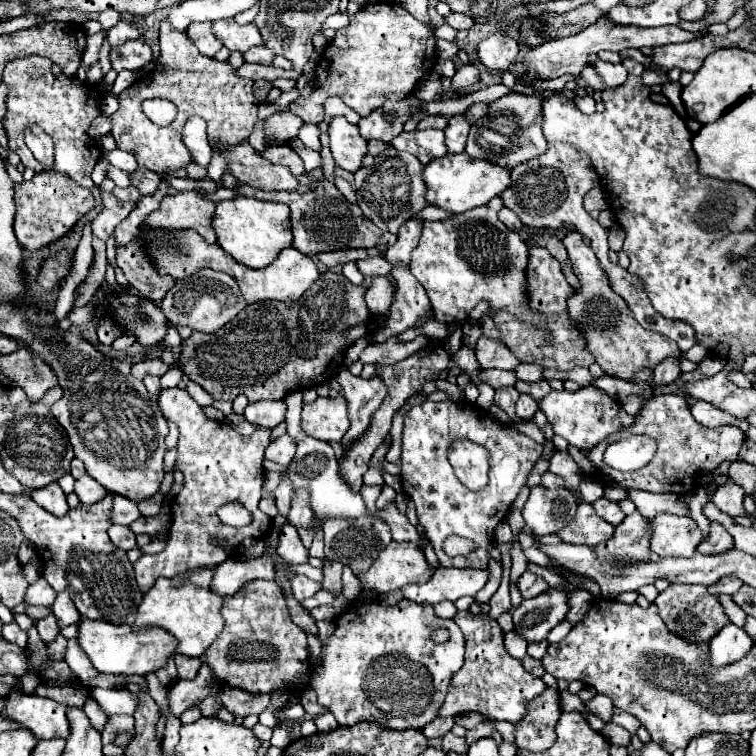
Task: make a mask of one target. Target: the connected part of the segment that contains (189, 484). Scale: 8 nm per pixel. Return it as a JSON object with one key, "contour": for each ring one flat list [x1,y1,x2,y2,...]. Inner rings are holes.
{"contour":[[165,389,159,395,159,409,167,421,179,427,175,467,183,473,185,481,171,507,173,521,165,549,157,555,141,555,135,563,135,579,143,593,153,587,157,577,175,577,195,569,215,569,219,563,233,557,227,547,235,549,247,537,265,537,271,529,271,517,257,507,261,499,263,451,271,443,271,429,261,427,253,435,241,435,227,423,209,419,197,401,183,389],[223,503,241,503,253,515,253,521,245,527,223,525,217,517,217,509]]}

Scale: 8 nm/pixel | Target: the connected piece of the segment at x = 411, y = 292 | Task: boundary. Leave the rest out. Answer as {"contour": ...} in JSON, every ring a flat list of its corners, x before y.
{"contour":[[397,269,397,297,387,325,373,333,373,341,383,343,391,335,399,335,407,329,417,329,423,319,431,315,431,301,421,283,409,273,409,269]]}

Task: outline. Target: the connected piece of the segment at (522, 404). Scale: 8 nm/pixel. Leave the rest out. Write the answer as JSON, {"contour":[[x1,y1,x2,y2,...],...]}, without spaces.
{"contour":[[521,395,519,401,517,401,517,405,515,405,517,417,521,417,521,419,533,419,533,415,537,413,537,409,539,409,537,401,533,397,529,397,529,395]]}

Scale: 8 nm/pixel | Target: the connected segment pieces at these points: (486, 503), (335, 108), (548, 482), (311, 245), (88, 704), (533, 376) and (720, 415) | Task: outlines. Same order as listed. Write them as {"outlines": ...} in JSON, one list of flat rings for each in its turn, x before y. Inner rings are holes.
{"outlines":[[[431,403,415,405,405,415,403,427,403,453,401,453,401,481,405,493,417,507,419,525,425,529,425,539,435,547,435,553,443,567,459,569,489,569,489,547,493,545,493,529,505,519,507,509,515,501,519,489,525,485,529,471,541,455,541,445,523,433,515,433,511,427,495,421,489,411,483,411,475,403],[465,437,473,443,485,445,491,453,489,485,481,491,469,491,457,477,447,459,447,447,453,439],[459,535,471,539,477,551,463,557,449,557,443,551,447,537]],[[329,97,326,100,324,103,325,115,330,115,331,117,341,115,344,116,349,121,349,123,356,125,360,120,360,116,352,109,347,107,343,102,338,102,340,101,338,98,339,97]],[[547,471,543,475,543,479,541,479,541,485,551,487,551,489,559,489,559,487,565,487,565,479,559,477,559,475,555,475,555,473,551,473,551,471]],[[225,175,223,185,229,187,231,191,235,191,237,195,251,195,255,199,265,199,265,201,279,201,289,205,291,209,291,229,293,229,293,247,297,247,301,253,305,255,315,255,321,251,337,251,337,249,351,249,351,247,375,247,379,243,385,245,393,245,395,243,395,235,385,233,381,229,377,229,367,217,363,217,361,211,357,211,355,205,351,205,341,191,329,183,327,179,313,183,311,191,301,195,301,193,293,193,293,191,261,191,255,187,249,187,241,181,237,181,231,175]],[[87,697,87,701,85,701,83,709,85,709,85,713,89,715,91,725,93,725,93,727,97,727,99,731,103,731,105,723,107,723,107,715,101,711,101,707,99,707,99,705,97,705,97,703,95,703,91,697]],[[519,363,517,371,517,379,523,381,541,381,543,379,543,367,541,365,533,365,533,363]],[[695,401,691,405,691,415,695,417,697,423,705,425,705,427,719,427,719,425,737,425,744,434,747,433,749,423,745,419,733,419,729,417,729,413,713,409,711,405,705,405,705,401]]]}

